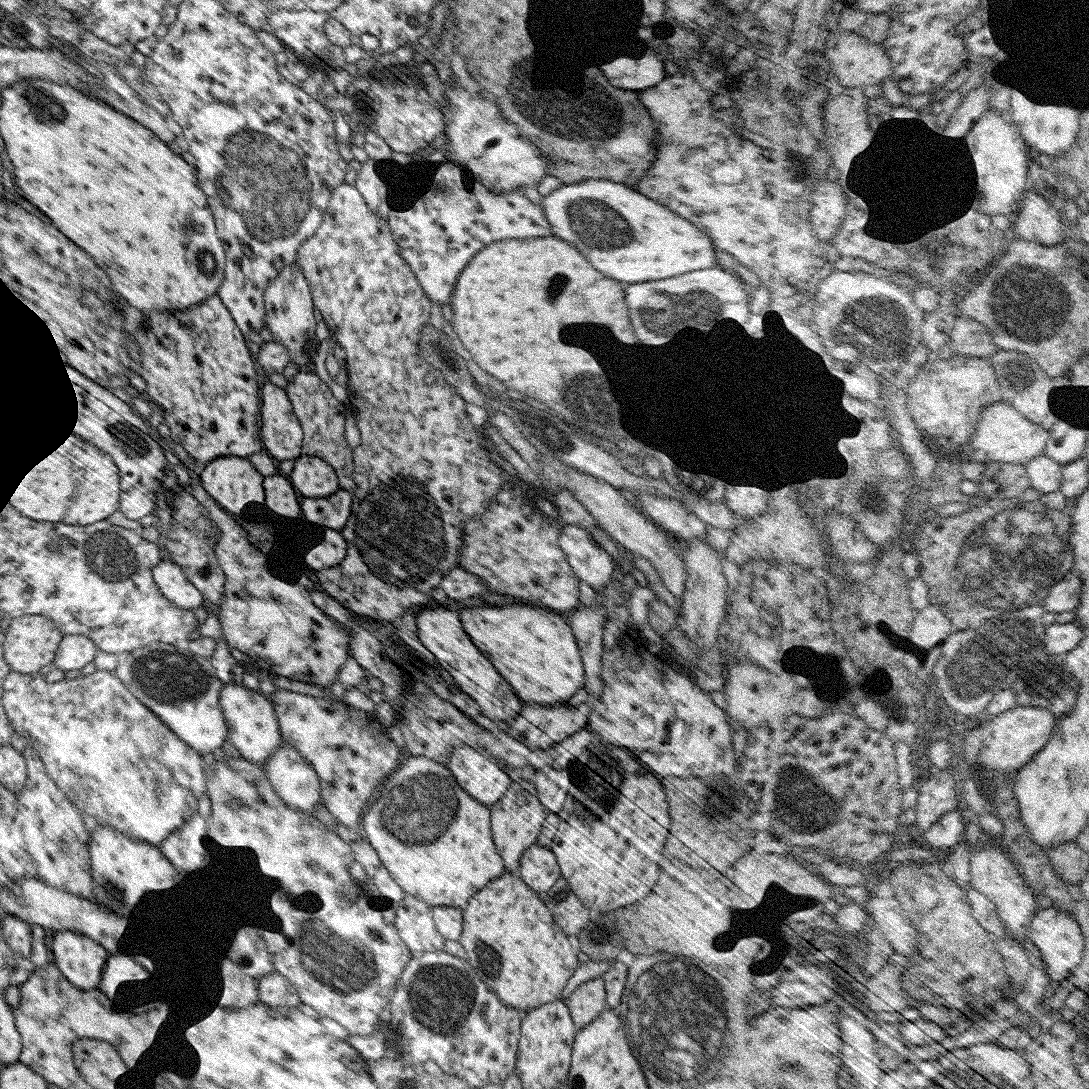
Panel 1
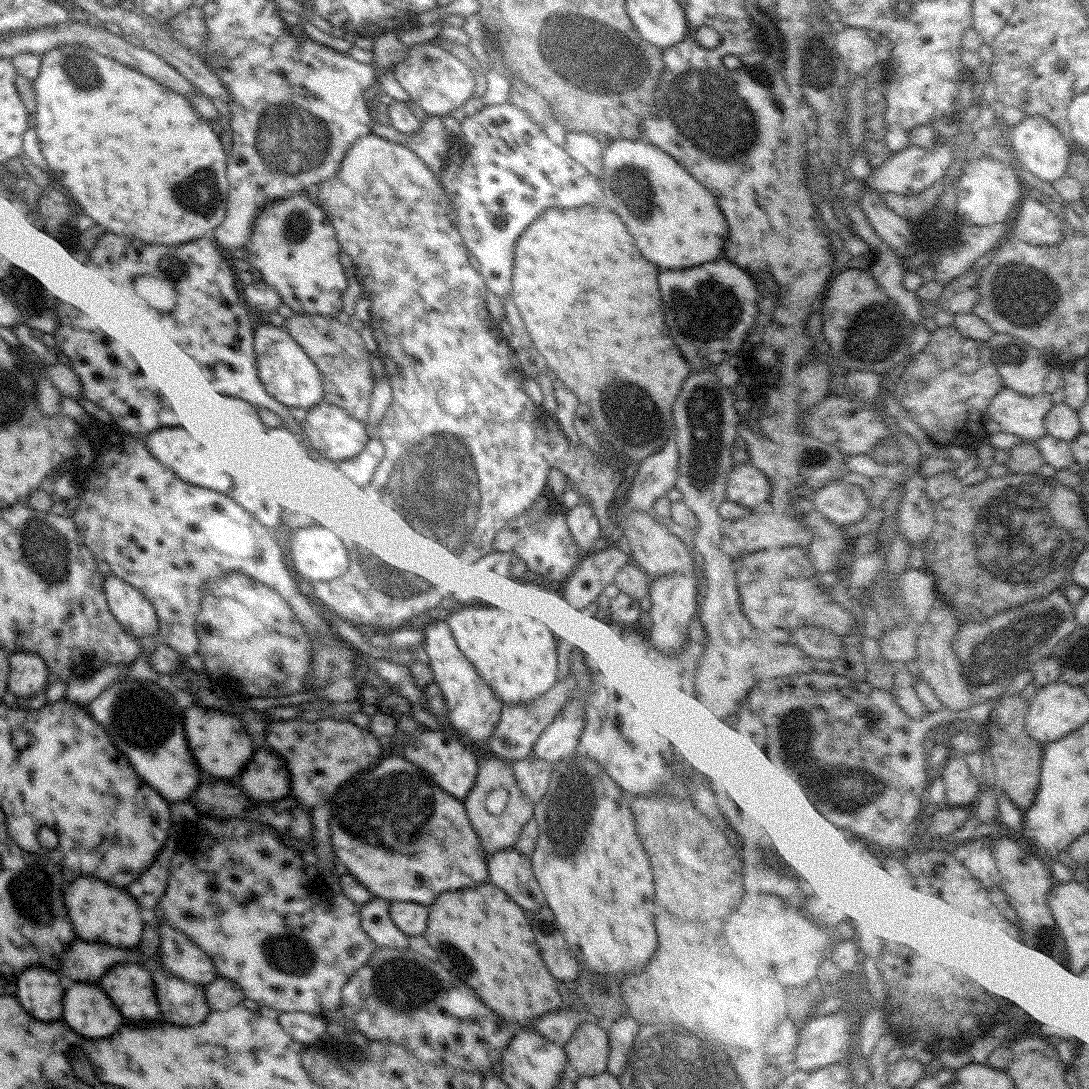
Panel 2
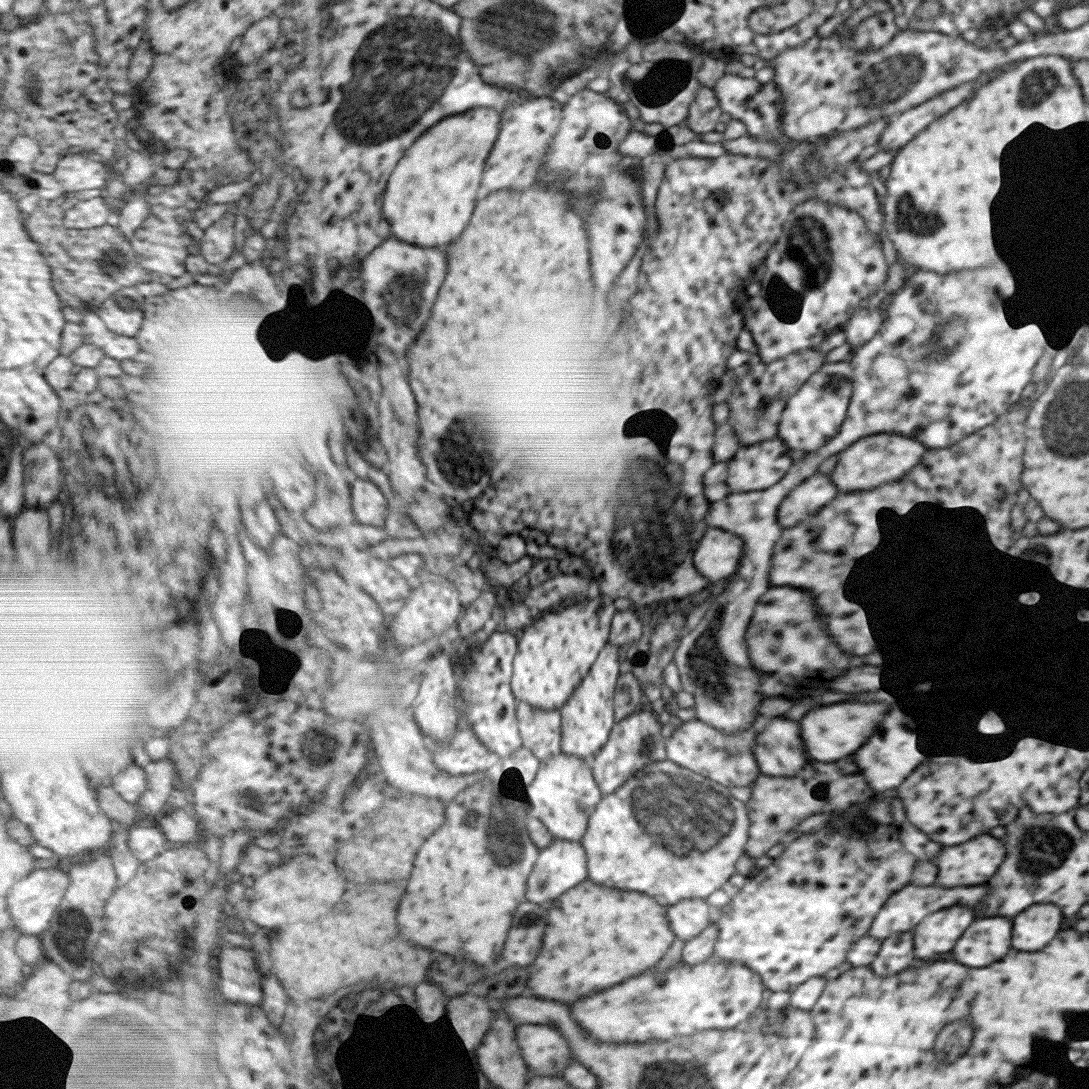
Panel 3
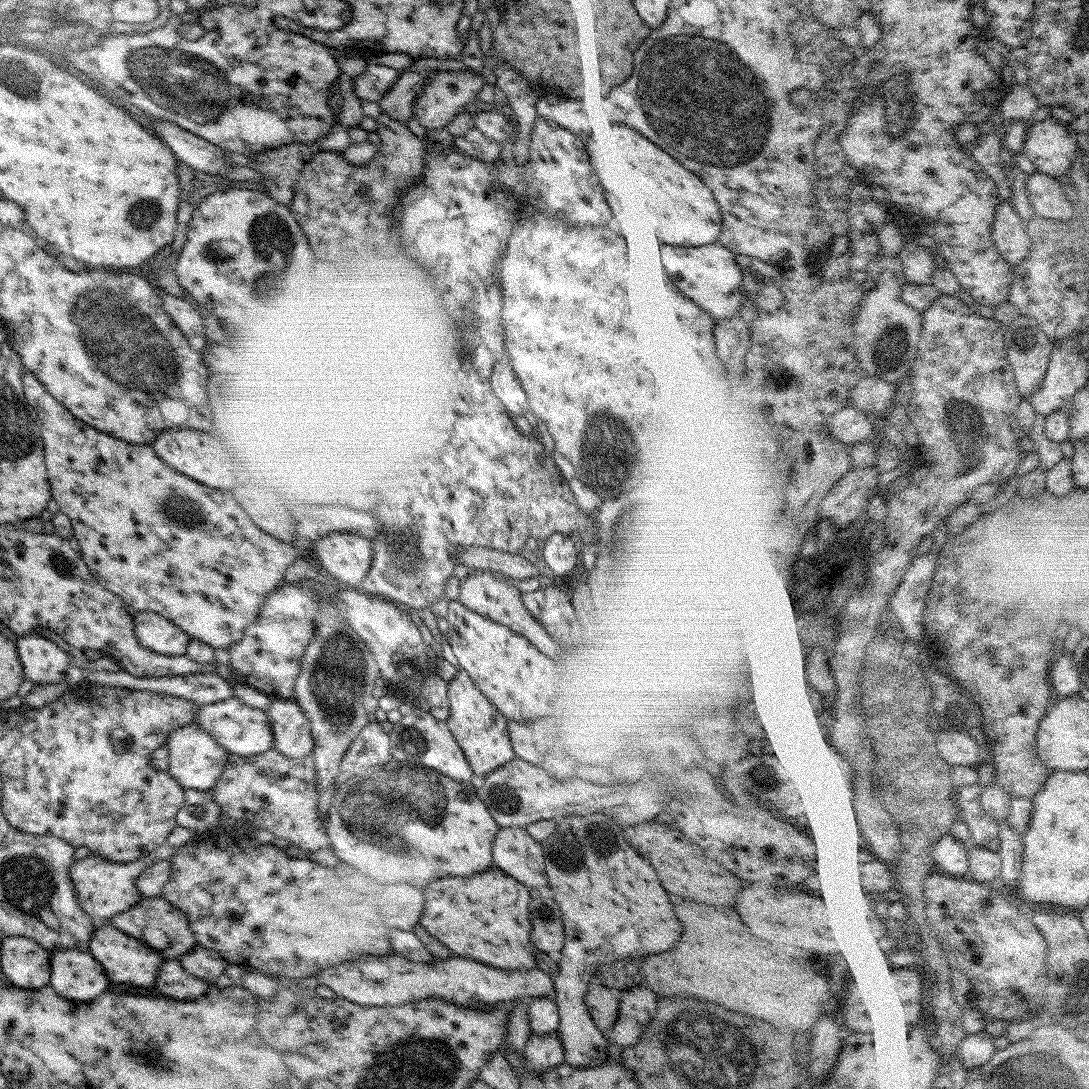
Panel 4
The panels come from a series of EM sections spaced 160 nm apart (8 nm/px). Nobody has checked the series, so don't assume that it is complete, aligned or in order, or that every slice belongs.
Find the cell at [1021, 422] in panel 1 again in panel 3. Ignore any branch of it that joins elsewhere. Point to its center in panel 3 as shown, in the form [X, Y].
[116, 347]

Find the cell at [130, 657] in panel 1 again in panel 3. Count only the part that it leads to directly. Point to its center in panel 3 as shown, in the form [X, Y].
[901, 745]

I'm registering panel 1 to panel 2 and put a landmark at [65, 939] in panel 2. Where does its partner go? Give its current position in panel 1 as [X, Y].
[104, 903]

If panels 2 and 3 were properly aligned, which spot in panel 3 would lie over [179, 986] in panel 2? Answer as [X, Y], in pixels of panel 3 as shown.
[903, 933]

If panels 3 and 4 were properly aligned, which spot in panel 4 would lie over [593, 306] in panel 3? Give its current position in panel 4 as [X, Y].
[486, 313]

